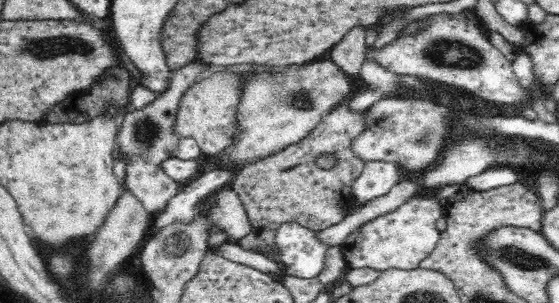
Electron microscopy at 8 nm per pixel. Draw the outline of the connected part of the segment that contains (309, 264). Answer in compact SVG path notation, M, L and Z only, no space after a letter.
M283 223L277 229L275 243L286 275L311 279L321 273L329 246L317 239L316 232L299 223Z

